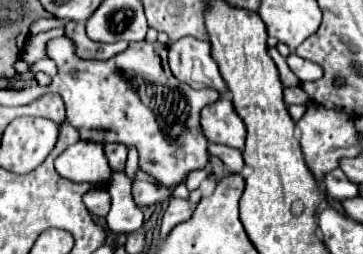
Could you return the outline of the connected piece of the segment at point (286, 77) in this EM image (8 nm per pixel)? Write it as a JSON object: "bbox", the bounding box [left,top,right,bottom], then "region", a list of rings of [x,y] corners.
{"bbox":[269,46,301,86],"region":[[[273,46],[273,48],[269,48],[269,54],[271,54],[273,62],[275,62],[277,68],[279,68],[279,74],[281,74],[281,82],[283,82],[283,86],[299,86],[299,84],[301,84],[299,78],[291,72],[291,68],[287,66],[287,62],[285,62],[285,58],[279,54],[279,50]]]}

